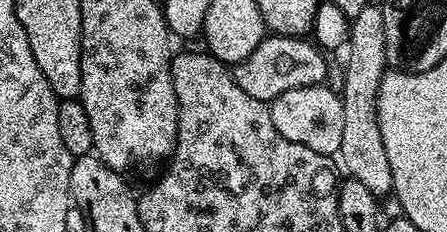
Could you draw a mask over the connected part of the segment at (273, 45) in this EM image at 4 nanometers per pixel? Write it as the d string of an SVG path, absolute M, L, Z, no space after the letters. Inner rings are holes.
M269 33L258 48L254 48L254 52L235 67L234 77L242 92L254 96L254 100L271 104L275 98L282 96L282 92L290 92L290 88L321 85L328 74L328 62L323 57L327 58L320 47L307 37L291 38L285 34Z

